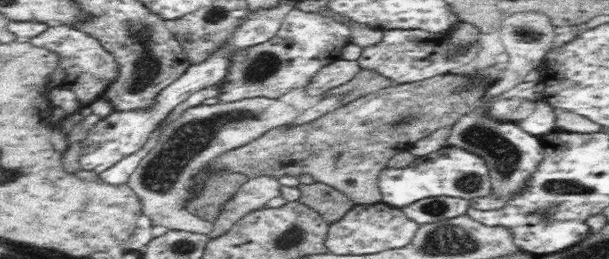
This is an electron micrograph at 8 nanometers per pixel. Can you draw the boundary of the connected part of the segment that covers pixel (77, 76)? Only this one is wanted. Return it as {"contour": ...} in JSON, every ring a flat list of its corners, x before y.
{"contour":[[57,24,47,27,30,40,34,46,54,52,58,58,58,67,67,72,67,77,60,87,74,91,82,105,92,103,98,96,106,93,107,88,118,76,118,66,110,53,104,51,97,39,74,29,70,25]]}

